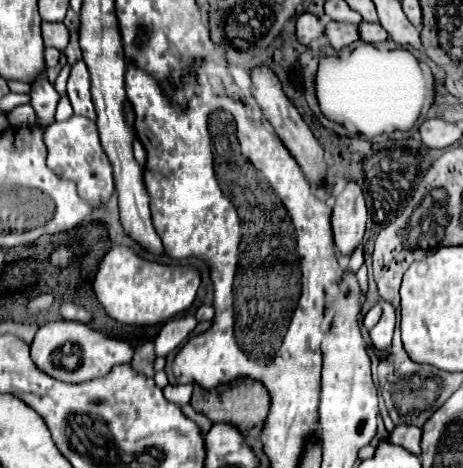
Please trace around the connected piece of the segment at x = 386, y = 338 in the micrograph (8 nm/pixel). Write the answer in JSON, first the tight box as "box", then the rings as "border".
{"box":[370,301,396,349],"border":[[[388,301],[382,303],[382,309],[384,309],[382,319],[378,321],[378,325],[374,329],[370,329],[370,339],[372,339],[374,347],[388,349],[388,345],[392,343],[392,333],[394,333],[394,325],[396,325],[396,309]]]}

